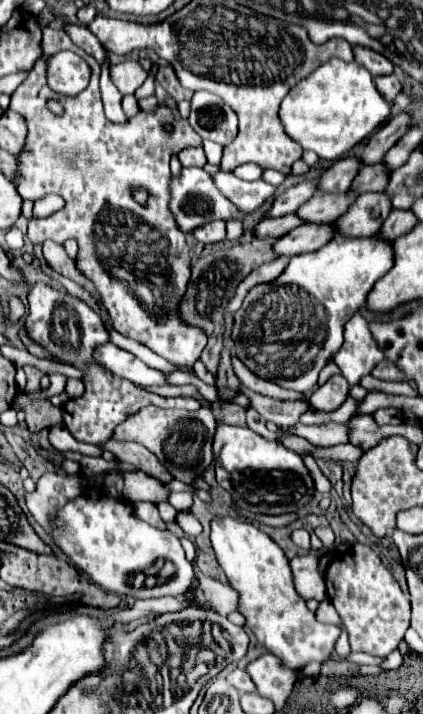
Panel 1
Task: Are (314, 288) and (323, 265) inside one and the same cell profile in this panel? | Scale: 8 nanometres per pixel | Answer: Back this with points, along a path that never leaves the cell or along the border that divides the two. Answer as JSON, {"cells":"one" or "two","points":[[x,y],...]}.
{"cells":"one","points":[[313,287]]}

